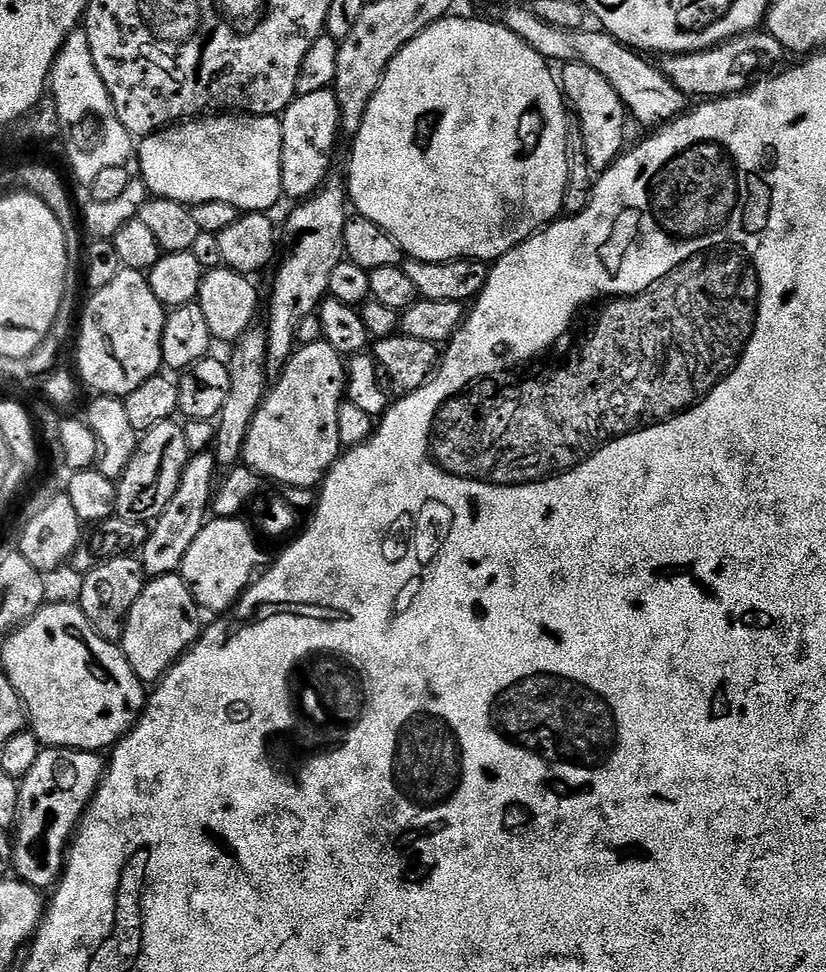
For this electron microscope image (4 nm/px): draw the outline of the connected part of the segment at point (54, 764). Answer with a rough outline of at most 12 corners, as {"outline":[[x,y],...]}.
{"outline":[[45,747],[19,781],[14,872],[48,890],[105,771]]}

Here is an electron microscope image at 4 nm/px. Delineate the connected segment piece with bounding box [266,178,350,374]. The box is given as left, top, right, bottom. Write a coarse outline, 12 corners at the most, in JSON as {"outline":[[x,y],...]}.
{"outline":[[329,178],[295,205],[268,302],[268,371],[345,259],[346,184]]}

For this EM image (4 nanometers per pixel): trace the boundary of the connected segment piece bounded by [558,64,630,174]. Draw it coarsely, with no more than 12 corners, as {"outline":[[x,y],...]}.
{"outline":[[565,64],[558,80],[580,123],[591,171],[625,151],[628,109],[598,70]]}

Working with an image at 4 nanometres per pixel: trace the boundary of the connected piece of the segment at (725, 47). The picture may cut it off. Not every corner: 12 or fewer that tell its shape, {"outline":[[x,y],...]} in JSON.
{"outline":[[757,30],[707,52],[665,55],[689,98],[735,96],[784,47]]}

